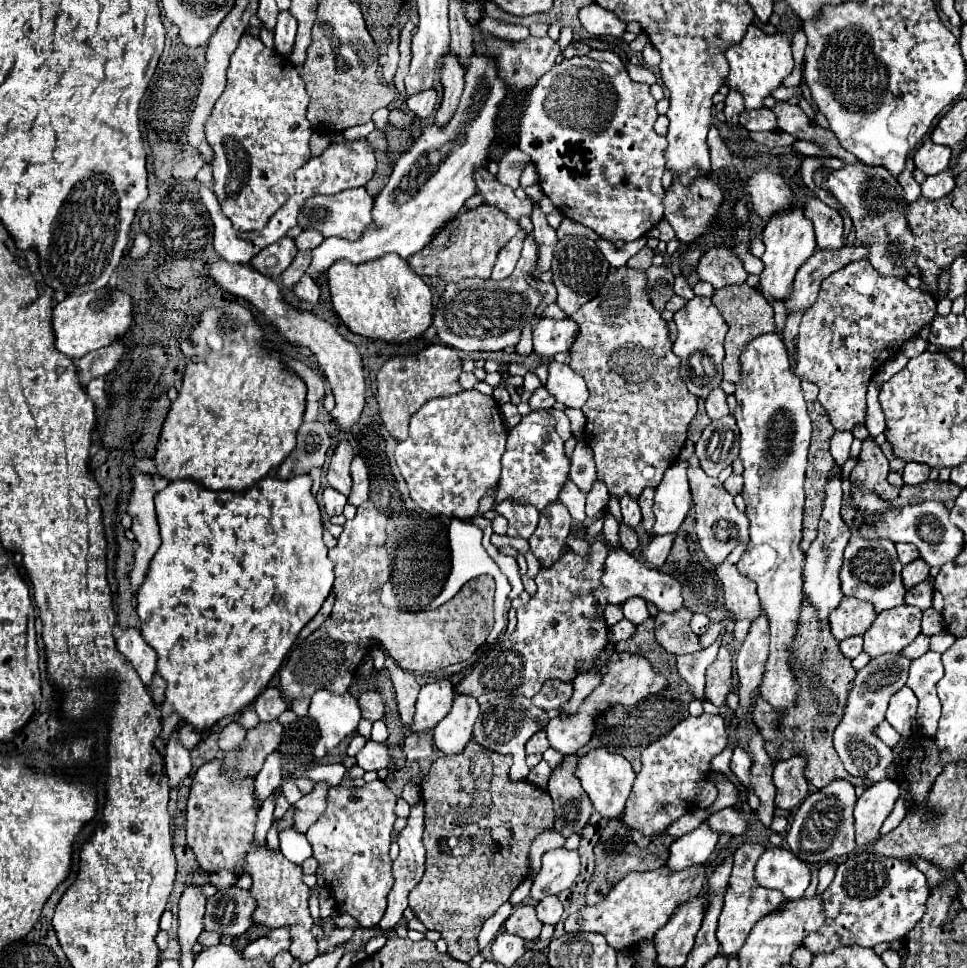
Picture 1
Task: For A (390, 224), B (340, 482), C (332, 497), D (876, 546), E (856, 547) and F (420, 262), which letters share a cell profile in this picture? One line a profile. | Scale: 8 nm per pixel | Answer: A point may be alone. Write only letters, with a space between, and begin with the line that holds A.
A
B
C
D E
F

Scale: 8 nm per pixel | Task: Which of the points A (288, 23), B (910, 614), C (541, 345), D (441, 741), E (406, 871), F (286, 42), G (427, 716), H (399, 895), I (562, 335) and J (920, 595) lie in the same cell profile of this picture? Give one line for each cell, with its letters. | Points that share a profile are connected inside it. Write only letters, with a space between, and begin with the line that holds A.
A F
B
C I
D
E H
G
J

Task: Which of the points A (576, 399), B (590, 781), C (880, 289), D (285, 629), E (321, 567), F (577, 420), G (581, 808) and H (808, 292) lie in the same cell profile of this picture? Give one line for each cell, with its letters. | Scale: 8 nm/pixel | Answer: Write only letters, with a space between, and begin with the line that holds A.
A
B
C
D E
F
G
H

